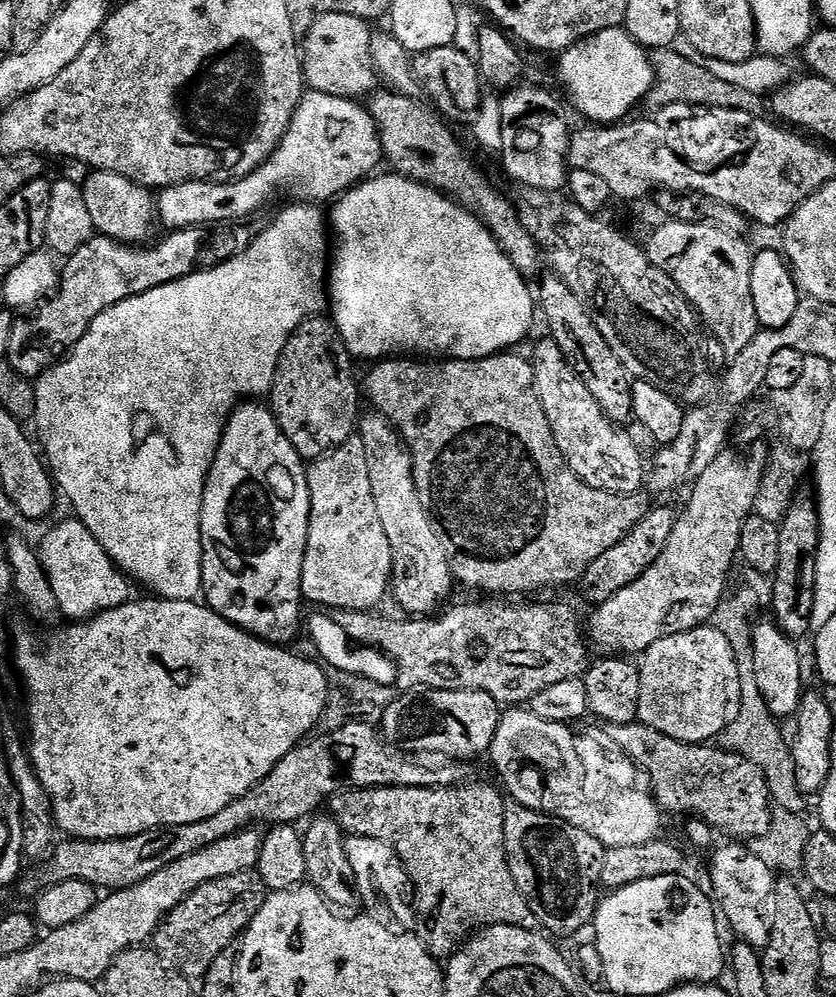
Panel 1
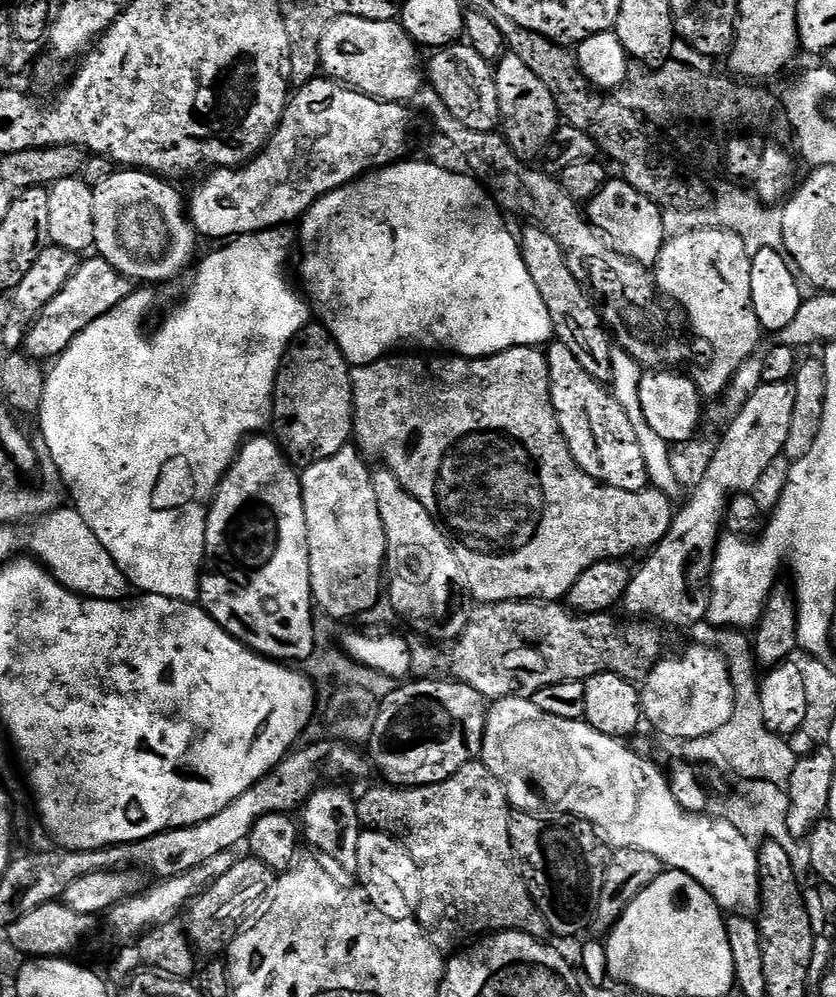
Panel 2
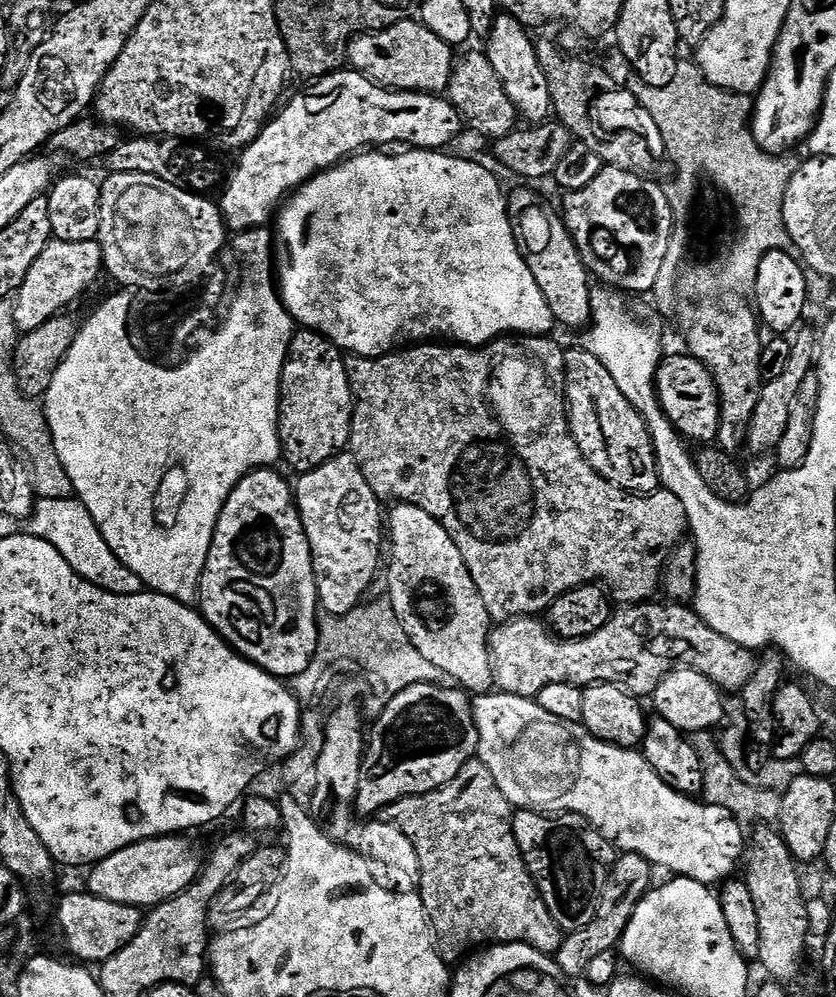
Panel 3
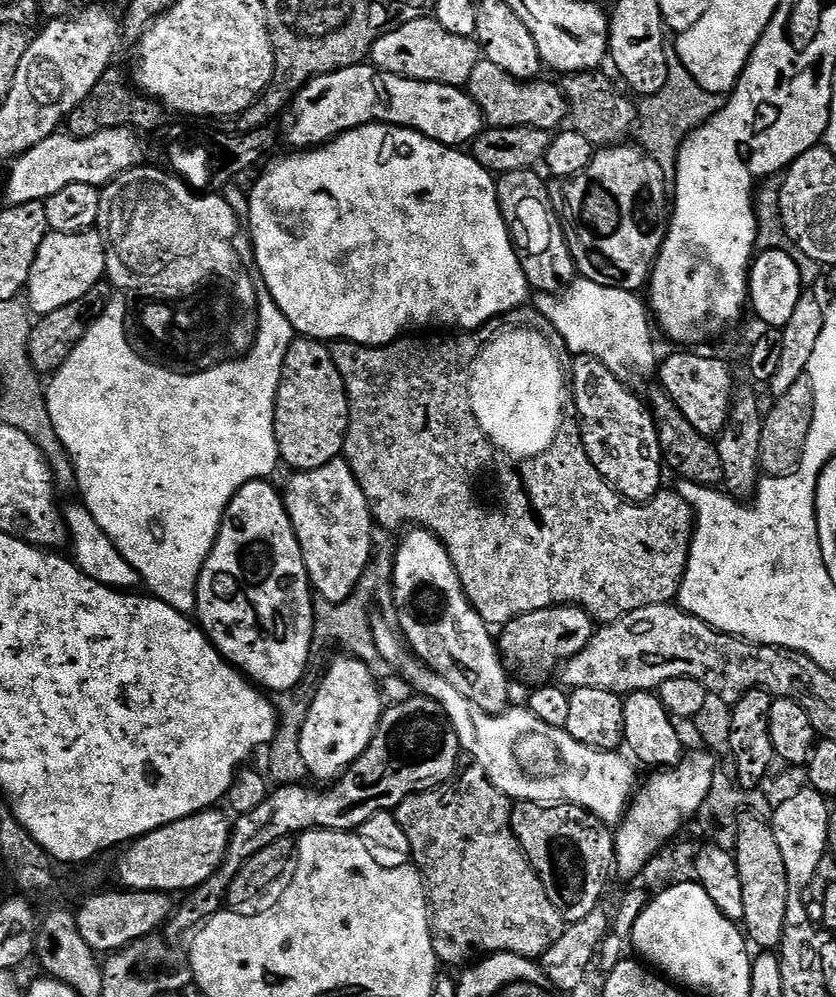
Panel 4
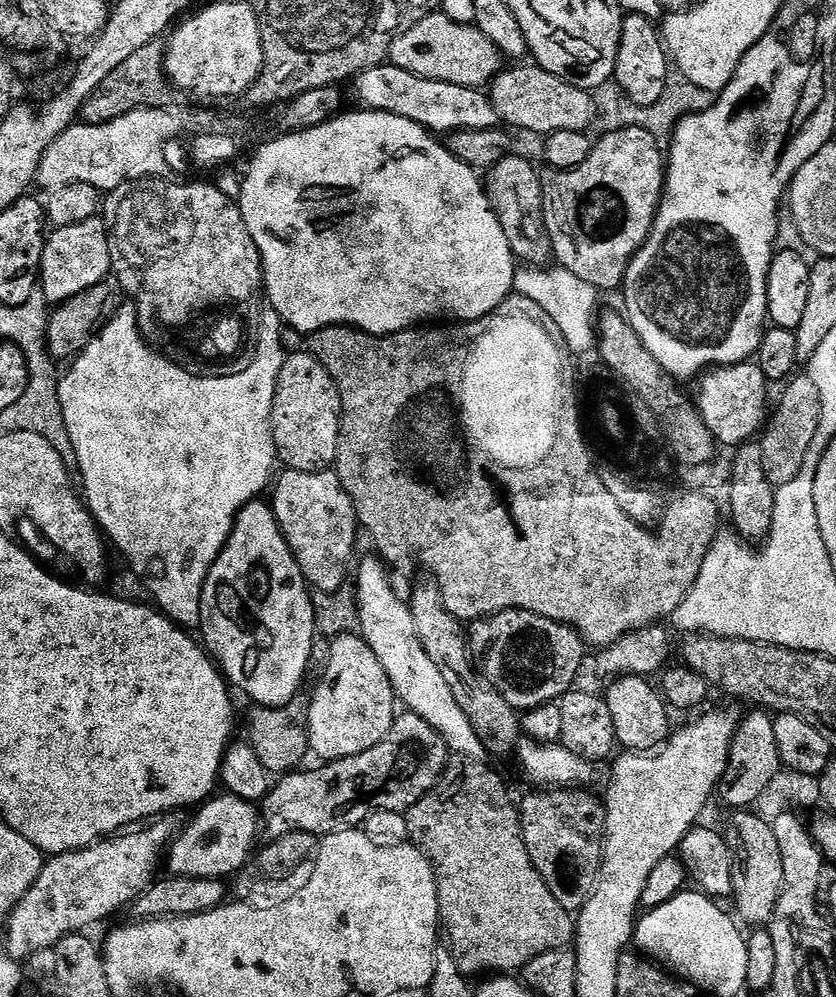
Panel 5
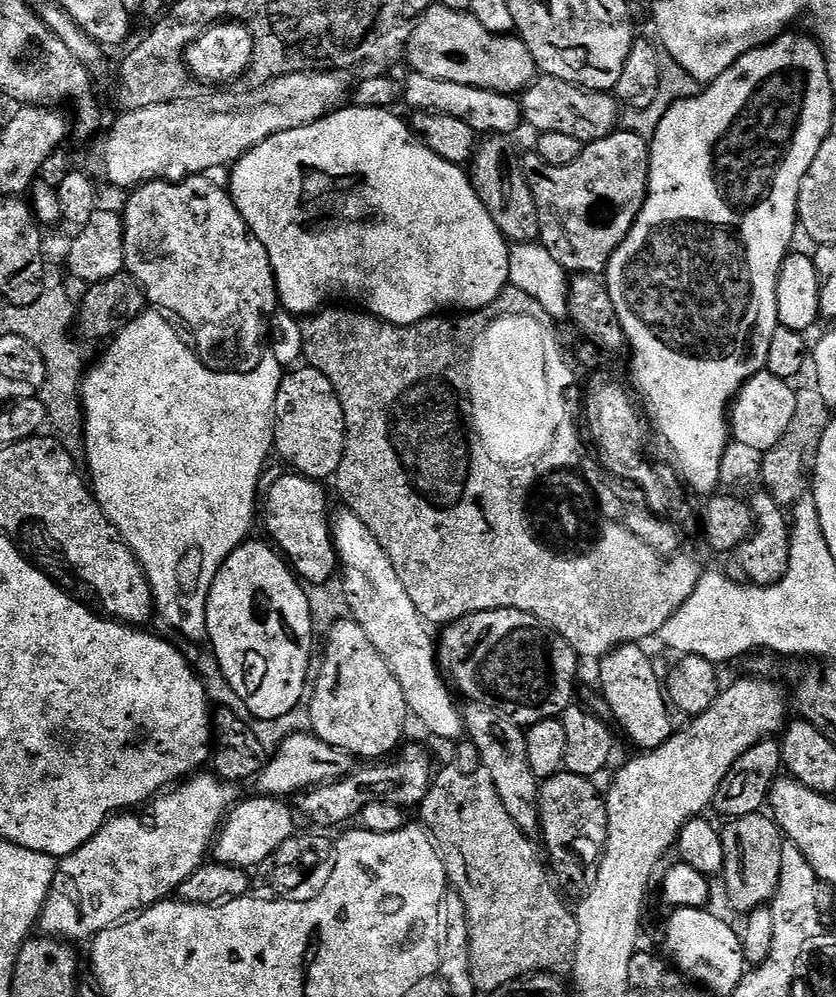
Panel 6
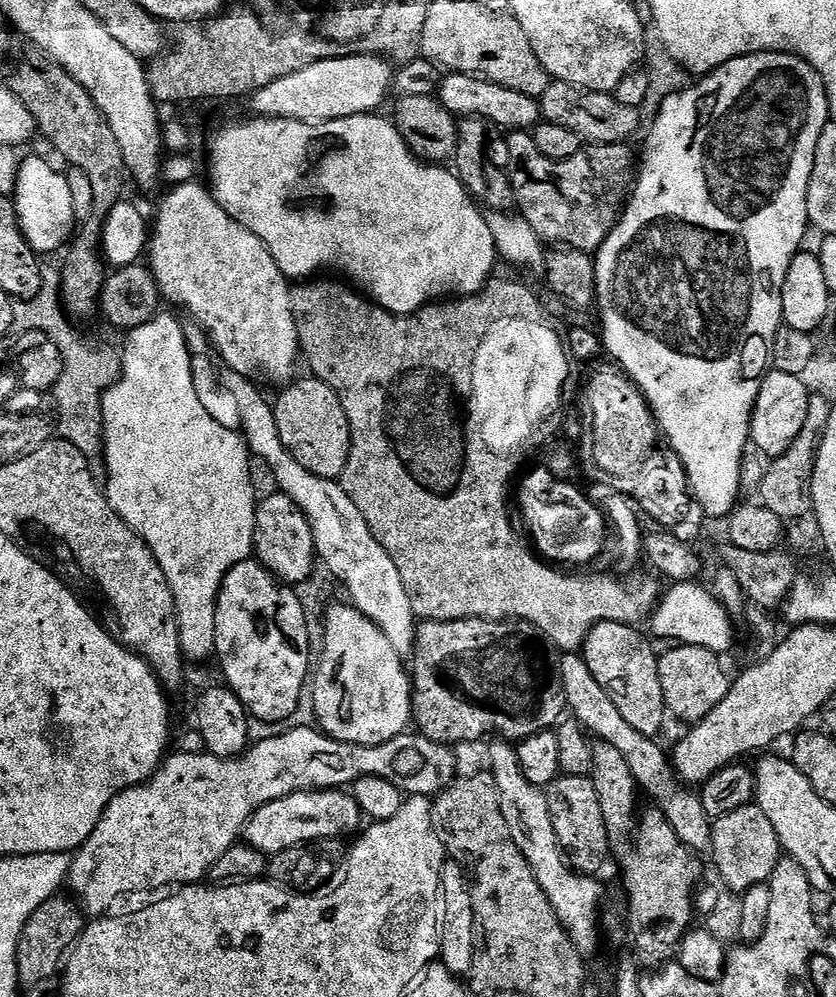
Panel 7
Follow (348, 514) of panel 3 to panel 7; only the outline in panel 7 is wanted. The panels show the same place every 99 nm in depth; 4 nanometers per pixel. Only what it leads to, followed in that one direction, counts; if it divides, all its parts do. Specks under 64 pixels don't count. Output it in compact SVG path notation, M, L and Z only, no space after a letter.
M279 490L273 493L273 496L261 499L256 505L252 543L254 556L277 580L295 586L306 582L306 578L310 578L310 574L317 567L314 534L311 532L310 522L306 522L302 510L298 510L292 499Z

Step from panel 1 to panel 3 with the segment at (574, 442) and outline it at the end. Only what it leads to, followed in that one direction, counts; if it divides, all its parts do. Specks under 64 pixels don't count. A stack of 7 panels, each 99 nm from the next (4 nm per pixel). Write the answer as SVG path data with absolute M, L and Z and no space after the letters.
M583 346L565 351L565 382L562 395L568 399L566 423L584 451L588 465L603 478L629 494L647 494L661 487L656 451L646 422L618 390L610 370Z

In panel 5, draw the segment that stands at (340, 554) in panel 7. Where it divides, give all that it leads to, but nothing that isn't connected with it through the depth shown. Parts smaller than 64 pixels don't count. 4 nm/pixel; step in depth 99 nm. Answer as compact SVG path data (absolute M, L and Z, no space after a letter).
M373 558L364 561L358 570L357 578L355 575L354 591L361 636L386 670L397 699L409 711L434 726L442 734L451 753L457 757L469 756L475 760L484 760L486 753L483 742L476 737L470 718L466 718L466 710L462 710L462 706L458 704L446 678L439 673L438 666L435 666L426 654L418 638L412 609L405 599L403 601L398 597L386 571L387 567L379 559Z

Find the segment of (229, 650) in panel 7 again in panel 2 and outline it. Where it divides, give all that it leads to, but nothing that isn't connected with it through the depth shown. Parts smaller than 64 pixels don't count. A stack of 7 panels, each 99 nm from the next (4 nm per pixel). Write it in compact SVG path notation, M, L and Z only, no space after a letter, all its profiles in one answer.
M257 434L247 442L241 444L240 451L228 468L228 473L220 480L216 488L216 494L208 505L208 520L206 521L206 546L204 547L204 567L200 577L200 599L201 608L222 626L236 640L241 640L247 648L269 660L281 662L305 662L310 659L312 652L318 645L316 639L316 628L312 625L312 612L314 613L314 601L312 599L312 583L310 582L310 558L308 557L308 531L306 530L306 510L302 502L302 486L300 485L301 473L296 472L297 465L289 460L284 449L271 435Z

